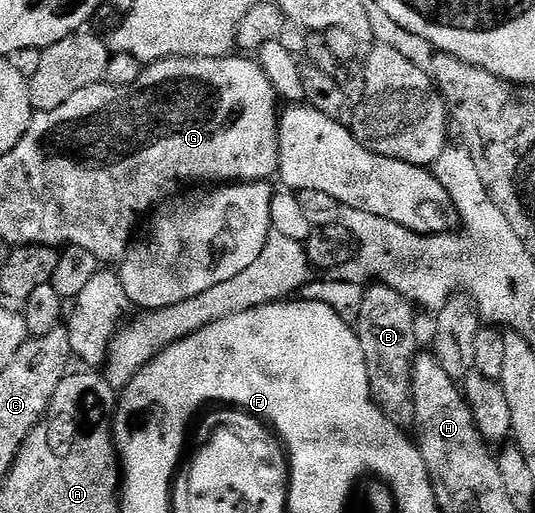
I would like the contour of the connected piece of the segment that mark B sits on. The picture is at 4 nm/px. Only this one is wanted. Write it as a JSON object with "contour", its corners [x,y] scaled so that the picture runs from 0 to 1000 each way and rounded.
{"contour":[[[693,554],[679,567],[667,630],[675,686],[682,686],[682,717],[690,725],[693,774],[733,823],[755,834],[766,832],[776,819],[768,719],[785,680],[783,659],[776,653],[776,610],[778,598],[750,577],[750,569],[731,558]]]}

